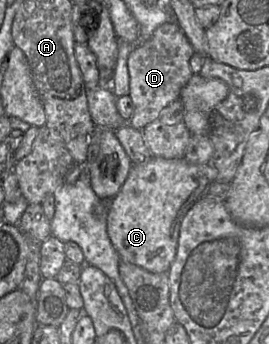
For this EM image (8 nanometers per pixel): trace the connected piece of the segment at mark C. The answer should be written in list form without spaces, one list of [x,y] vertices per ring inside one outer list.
[[[152,156],[145,163],[132,165],[121,190],[110,200],[107,217],[107,233],[120,259],[152,273],[168,272],[176,255],[181,221],[188,210],[205,195],[216,176],[217,171],[211,162],[193,165],[184,157],[164,159]]]

